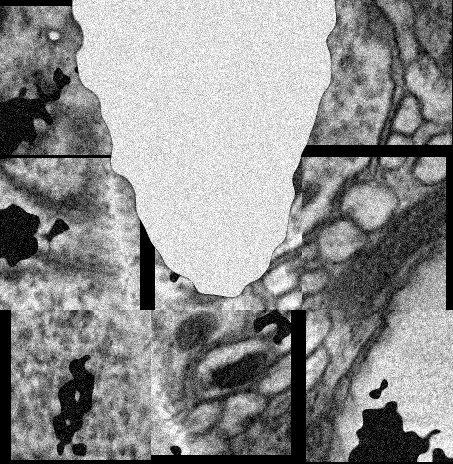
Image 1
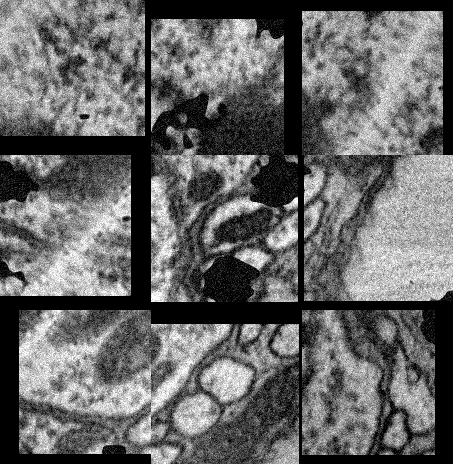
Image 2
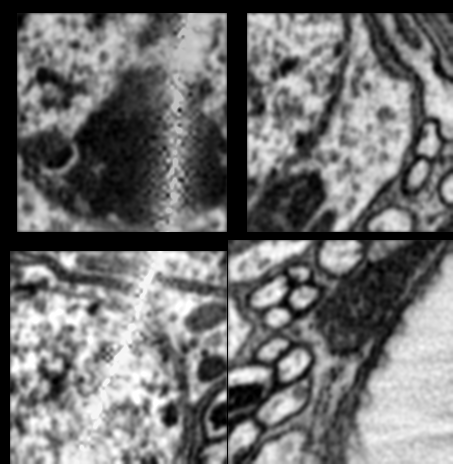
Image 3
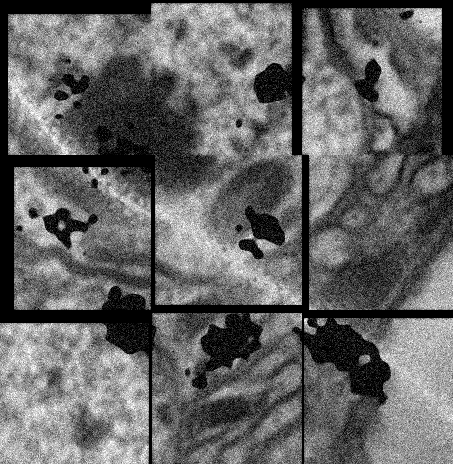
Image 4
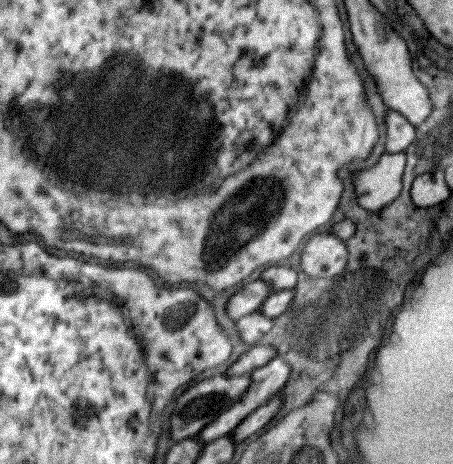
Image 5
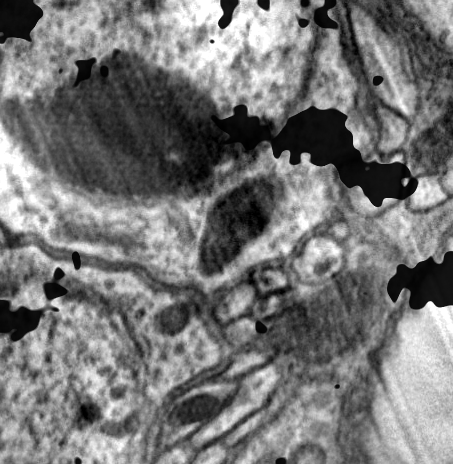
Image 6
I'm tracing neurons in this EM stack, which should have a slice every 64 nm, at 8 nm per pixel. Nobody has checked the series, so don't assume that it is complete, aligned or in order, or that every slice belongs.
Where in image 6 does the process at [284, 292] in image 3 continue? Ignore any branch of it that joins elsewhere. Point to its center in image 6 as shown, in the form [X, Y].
[237, 303]

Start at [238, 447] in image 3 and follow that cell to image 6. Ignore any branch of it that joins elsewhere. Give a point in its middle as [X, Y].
[209, 461]

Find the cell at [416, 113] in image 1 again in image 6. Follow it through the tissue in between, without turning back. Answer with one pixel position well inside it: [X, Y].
[394, 128]

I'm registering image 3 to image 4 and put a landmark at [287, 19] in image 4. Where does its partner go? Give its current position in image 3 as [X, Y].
[328, 28]

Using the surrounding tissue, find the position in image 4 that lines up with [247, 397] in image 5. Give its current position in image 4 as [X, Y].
[255, 406]

